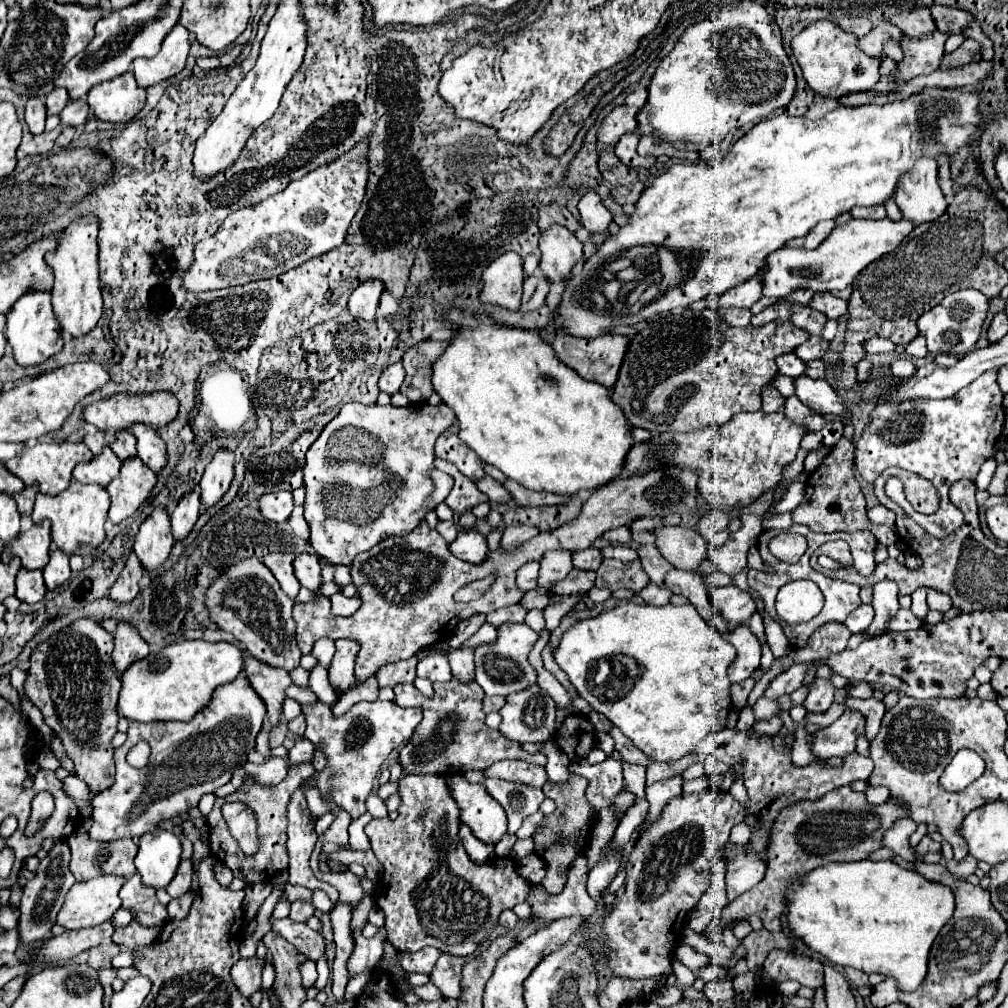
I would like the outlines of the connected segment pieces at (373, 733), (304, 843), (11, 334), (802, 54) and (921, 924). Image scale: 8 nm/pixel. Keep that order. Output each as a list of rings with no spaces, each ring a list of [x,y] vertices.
[[[318,701],[316,705],[302,707],[302,713],[306,717],[306,737],[316,743],[326,753],[326,767],[322,773],[316,773],[312,779],[316,779],[318,789],[322,797],[326,799],[326,793],[332,791],[334,802],[343,808],[351,817],[351,821],[358,819],[367,809],[365,806],[368,795],[372,793],[374,779],[382,767],[382,763],[388,759],[392,749],[396,749],[400,743],[406,743],[416,725],[422,721],[422,709],[420,707],[400,707],[394,701],[372,701],[372,703],[356,703],[344,717],[336,719],[332,717],[330,705]]]
[[[302,787],[294,793],[294,797],[288,803],[288,857],[290,857],[290,885],[302,885],[308,889],[322,889],[328,893],[332,903],[338,901],[338,889],[314,879],[310,867],[308,867],[308,857],[314,851],[318,835],[314,833],[314,823],[310,821],[310,813],[306,807],[306,799],[302,793]]]
[[[28,293],[16,301],[16,305],[8,313],[8,331],[6,331],[8,345],[12,347],[14,359],[22,367],[40,365],[52,355],[62,351],[62,333],[58,331],[56,319],[52,317],[50,293]]]
[[[816,21],[808,25],[802,33],[798,33],[792,39],[792,53],[804,73],[808,87],[816,91],[820,97],[840,99],[848,93],[868,91],[880,79],[878,73],[880,61],[862,53],[862,49],[858,47],[858,37],[842,31],[832,21]]]
[[[864,859],[862,861],[856,861],[856,865],[824,865],[824,869],[814,869],[812,873],[808,873],[808,877],[804,877],[802,883],[792,885],[792,889],[788,891],[788,899],[790,899],[790,905],[788,905],[788,925],[792,927],[794,935],[800,937],[812,951],[820,953],[822,957],[826,957],[830,963],[834,963],[838,967],[854,967],[854,969],[860,969],[864,973],[878,973],[878,975],[890,977],[890,979],[896,981],[898,989],[900,991],[906,991],[906,993],[916,991],[918,985],[926,979],[930,949],[932,949],[932,945],[934,945],[940,929],[954,915],[954,893],[952,893],[950,887],[946,887],[942,883],[928,881],[920,873],[916,873],[912,869],[904,869],[904,867],[900,867],[900,865],[892,863],[892,861],[868,861],[868,859]]]

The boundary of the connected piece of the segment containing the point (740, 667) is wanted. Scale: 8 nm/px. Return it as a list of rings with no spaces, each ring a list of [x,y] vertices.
[[[744,625],[744,629],[736,629],[736,633],[732,633],[728,641],[738,651],[736,661],[728,669],[728,679],[736,685],[752,677],[752,673],[760,667],[760,643],[756,635],[748,629],[748,625]]]

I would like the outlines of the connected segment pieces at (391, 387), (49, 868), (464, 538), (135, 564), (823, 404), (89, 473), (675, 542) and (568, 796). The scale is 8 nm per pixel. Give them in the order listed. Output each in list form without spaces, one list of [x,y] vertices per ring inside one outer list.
[[[394,363],[394,365],[388,365],[380,377],[380,391],[388,393],[388,395],[394,395],[400,391],[404,383],[404,369],[402,369],[402,363]]]
[[[58,841],[52,847],[52,851],[48,851],[46,859],[40,861],[36,877],[24,887],[24,895],[20,901],[20,921],[18,921],[18,933],[22,945],[34,945],[42,941],[56,925],[56,915],[64,903],[64,897],[76,883],[76,879],[68,869],[68,863],[70,863],[70,847],[66,841]]]
[[[474,529],[458,533],[456,541],[450,543],[450,549],[452,549],[452,553],[454,553],[458,559],[462,559],[462,561],[466,561],[466,563],[472,563],[472,565],[480,565],[480,563],[484,563],[486,557],[488,557],[486,539],[484,539],[480,533],[476,533]]]
[[[130,553],[124,571],[120,573],[120,579],[110,589],[110,599],[116,601],[118,605],[124,605],[124,603],[130,603],[132,599],[136,599],[136,595],[140,591],[138,583],[140,583],[140,577],[142,575],[144,575],[144,571],[140,569],[138,557],[134,553]]]
[[[798,377],[796,379],[796,397],[808,405],[810,409],[818,413],[832,413],[842,415],[850,409],[850,401],[836,393],[826,379],[810,379],[810,377]]]
[[[104,449],[100,457],[94,457],[90,463],[80,463],[74,469],[74,479],[80,483],[94,483],[100,487],[108,487],[112,479],[120,475],[122,461],[112,453],[112,449]]]
[[[676,525],[676,527],[660,527],[654,533],[656,547],[676,569],[690,573],[700,571],[700,565],[708,555],[706,541],[698,531]]]
[[[568,773],[568,779],[564,783],[550,783],[546,781],[542,791],[546,797],[550,797],[556,803],[556,811],[550,817],[544,817],[542,825],[534,833],[534,853],[542,857],[546,867],[546,877],[536,883],[540,889],[544,889],[548,895],[562,893],[566,881],[568,881],[568,869],[572,867],[572,861],[584,851],[592,823],[594,823],[594,809],[586,799],[588,779],[576,773]]]

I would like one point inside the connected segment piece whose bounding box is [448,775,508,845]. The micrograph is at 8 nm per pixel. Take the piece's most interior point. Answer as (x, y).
(478, 810)

